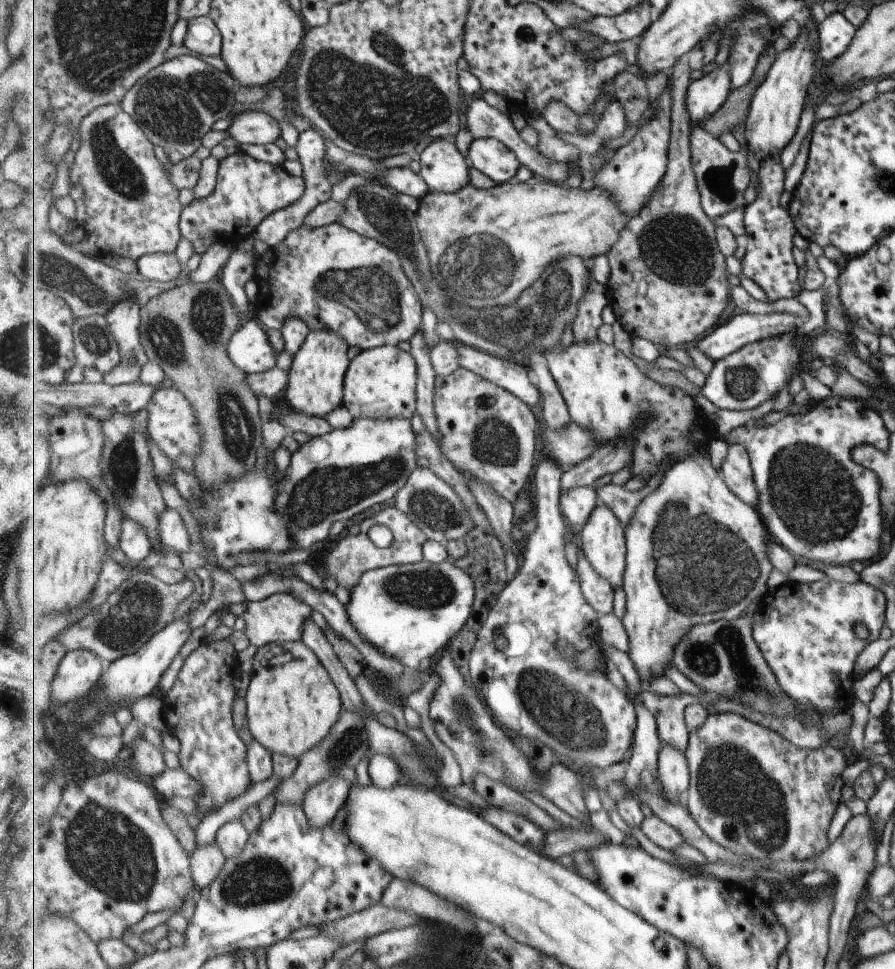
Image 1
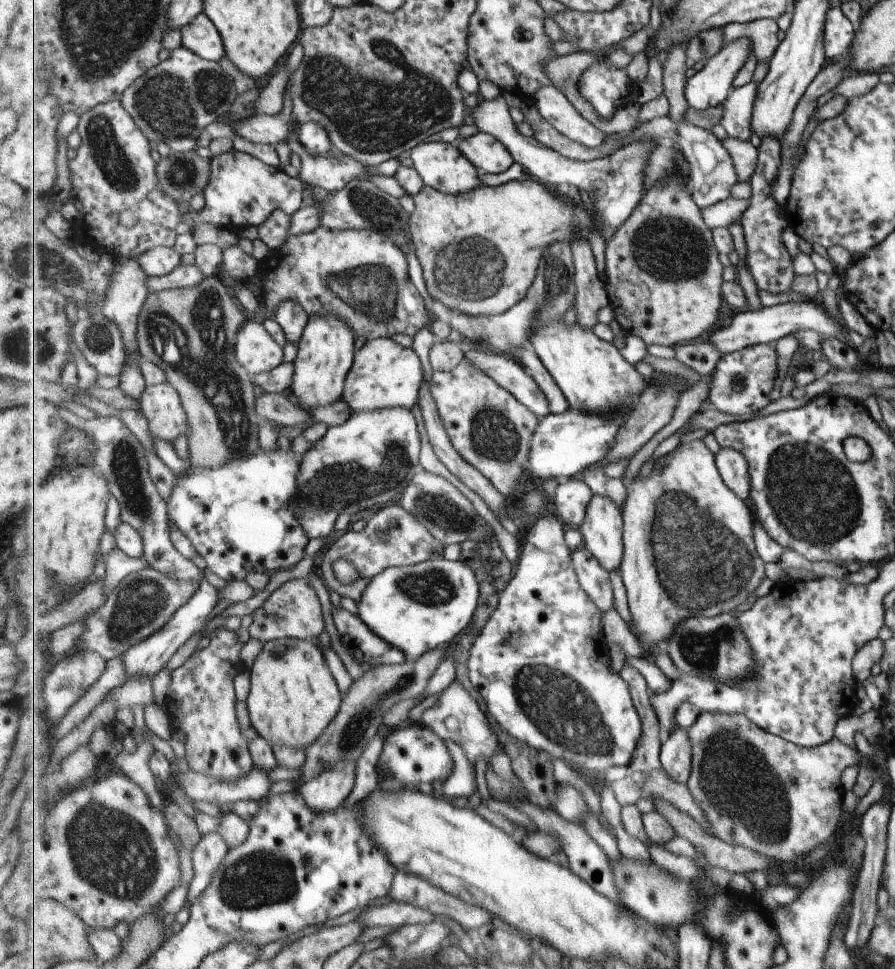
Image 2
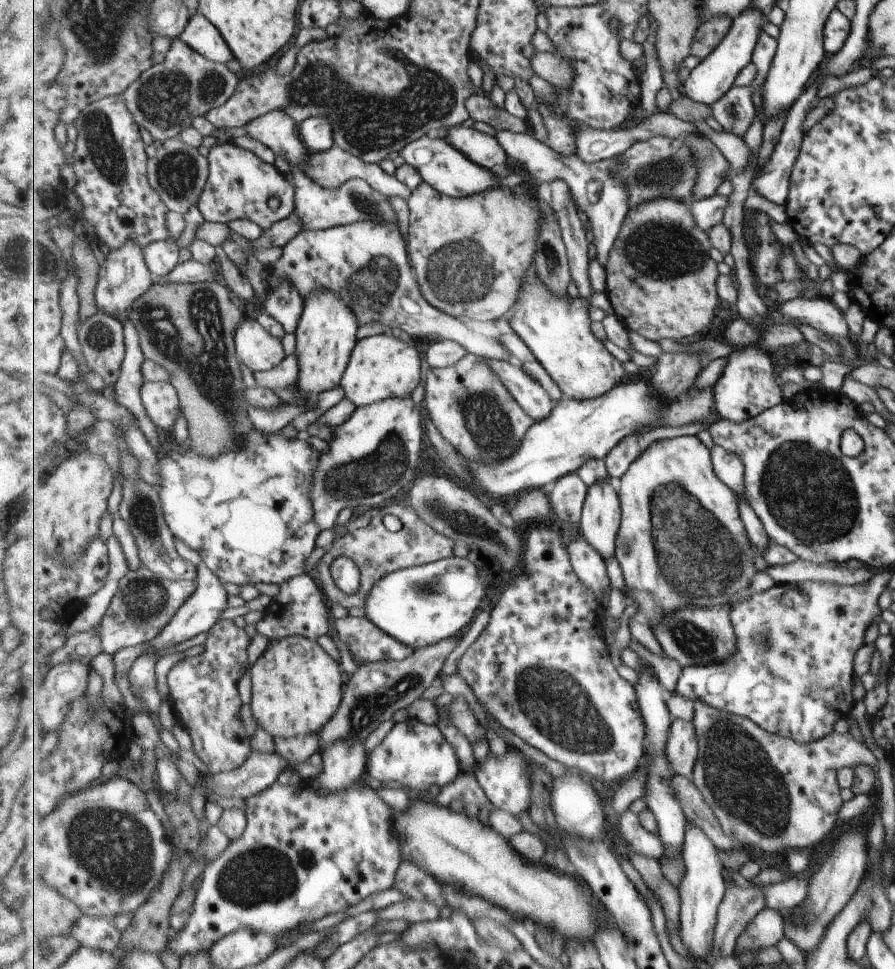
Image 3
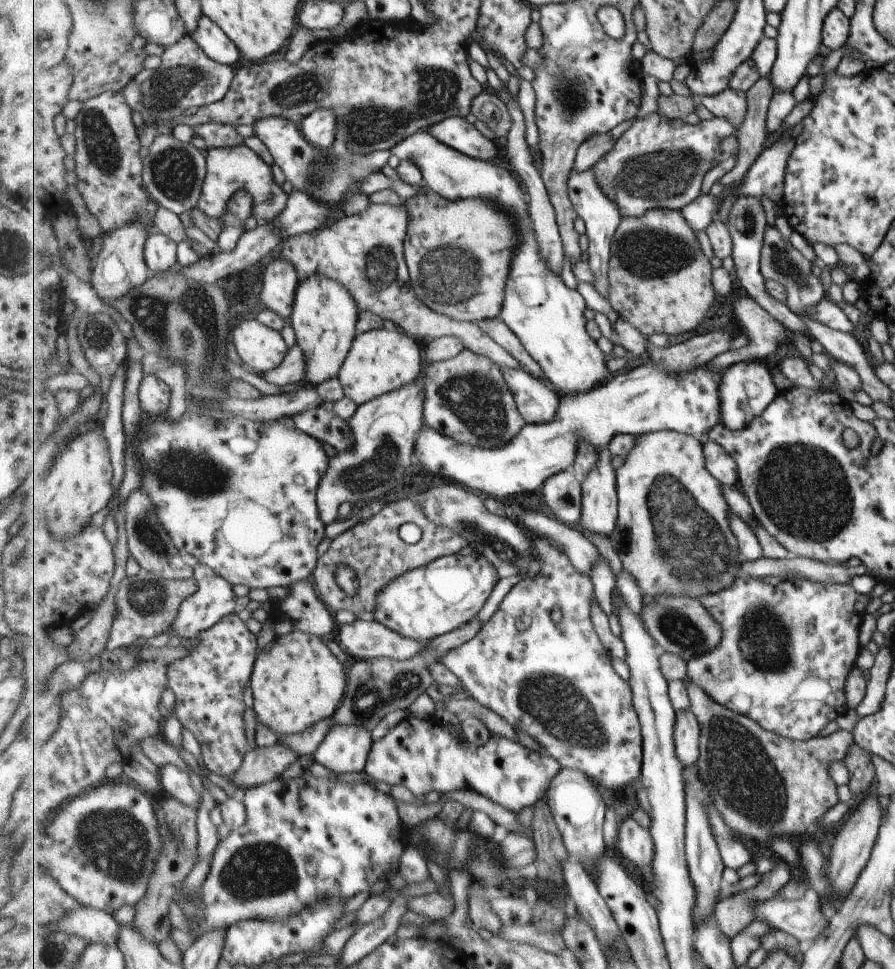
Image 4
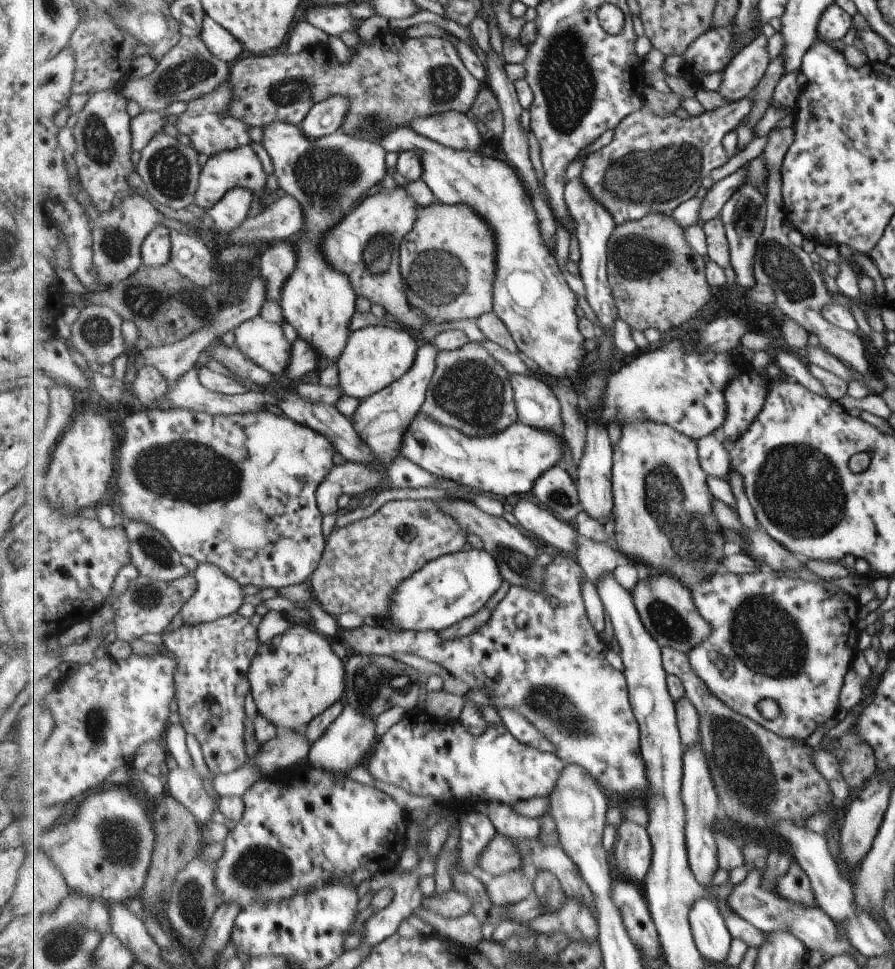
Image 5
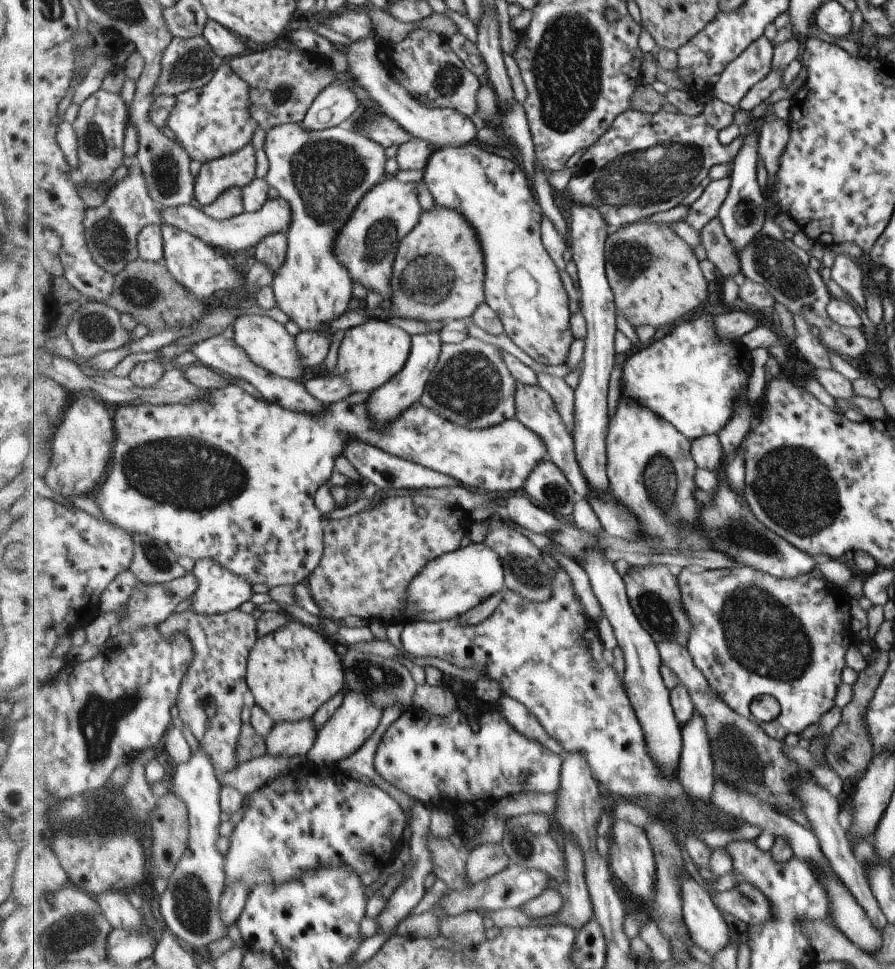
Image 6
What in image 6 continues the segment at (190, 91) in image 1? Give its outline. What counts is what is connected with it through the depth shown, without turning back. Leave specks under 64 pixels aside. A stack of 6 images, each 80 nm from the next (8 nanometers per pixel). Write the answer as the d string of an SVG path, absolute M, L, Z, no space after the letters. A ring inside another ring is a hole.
M195 36L192 38L174 37L173 42L167 46L163 54L161 76L159 84L153 92L153 100L159 96L172 96L183 94L191 88L203 88L207 86L215 77L215 72L224 64L224 59L213 50L211 44L207 42L204 36Z

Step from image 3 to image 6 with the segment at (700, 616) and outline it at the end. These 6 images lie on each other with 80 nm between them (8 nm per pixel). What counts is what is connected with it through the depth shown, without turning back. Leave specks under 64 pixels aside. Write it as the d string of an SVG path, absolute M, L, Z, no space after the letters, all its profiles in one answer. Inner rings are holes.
M648 564L641 566L641 569L638 568L639 566L631 566L622 577L629 602L633 606L633 612L637 614L639 622L651 634L655 643L663 642L663 640L675 640L675 642L681 642L681 646L687 646L689 634L693 630L693 622L683 608L682 591L679 588L677 574L665 564Z

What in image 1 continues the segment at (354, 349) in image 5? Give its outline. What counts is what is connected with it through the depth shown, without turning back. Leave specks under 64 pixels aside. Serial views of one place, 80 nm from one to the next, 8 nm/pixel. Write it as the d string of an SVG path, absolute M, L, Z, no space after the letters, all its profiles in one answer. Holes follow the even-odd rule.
M384 345L374 349L361 350L350 362L346 374L344 406L356 419L404 419L413 418L418 410L418 363L410 351L405 352L393 345Z

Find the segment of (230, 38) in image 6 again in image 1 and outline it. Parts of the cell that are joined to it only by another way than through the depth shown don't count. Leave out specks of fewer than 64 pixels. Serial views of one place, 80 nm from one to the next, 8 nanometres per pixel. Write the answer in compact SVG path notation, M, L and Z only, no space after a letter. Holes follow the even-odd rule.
M209 15L190 20L188 30L183 45L191 52L201 56L222 55L222 31Z

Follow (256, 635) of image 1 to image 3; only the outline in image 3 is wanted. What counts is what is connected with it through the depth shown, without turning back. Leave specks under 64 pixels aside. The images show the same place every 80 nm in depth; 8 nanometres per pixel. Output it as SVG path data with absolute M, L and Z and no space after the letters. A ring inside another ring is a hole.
M309 574L293 578L291 582L283 584L279 590L279 596L272 599L270 605L265 608L263 618L255 625L256 632L266 637L269 642L291 636L303 636L309 640L317 640L319 636L329 632L329 603L323 591L315 584L315 580Z

